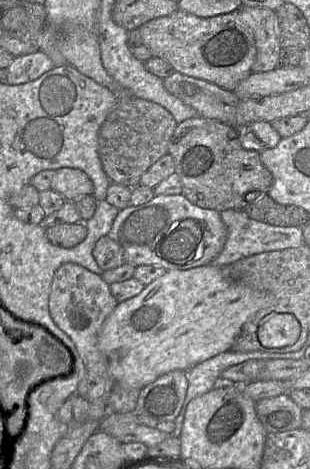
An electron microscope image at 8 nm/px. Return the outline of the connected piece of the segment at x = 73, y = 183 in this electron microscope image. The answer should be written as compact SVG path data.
M60 168L55 170L51 189L59 193L66 201L93 194L93 183L85 172L76 168Z

